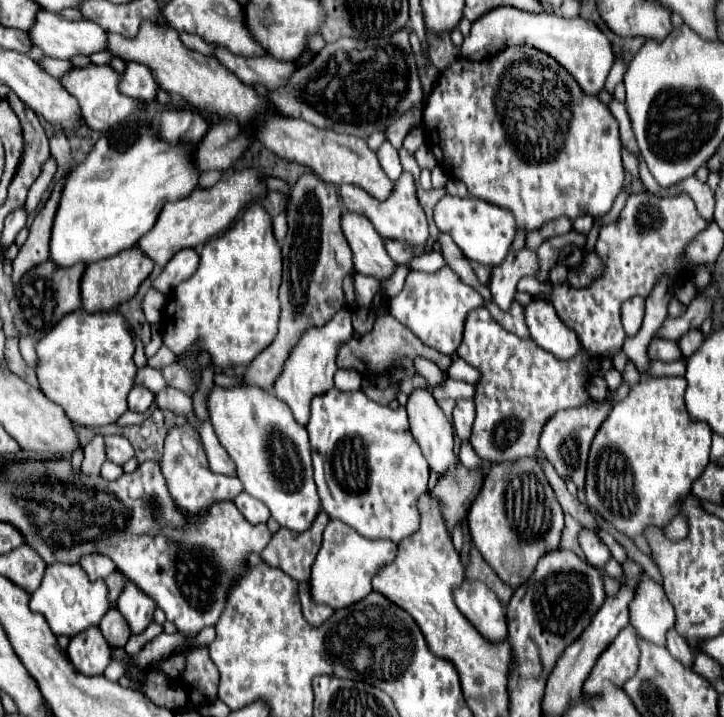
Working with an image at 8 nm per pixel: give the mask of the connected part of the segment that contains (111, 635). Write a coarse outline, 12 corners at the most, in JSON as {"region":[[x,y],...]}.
{"region":[[117,608],[103,616],[101,628],[113,648],[125,646],[131,636]]}

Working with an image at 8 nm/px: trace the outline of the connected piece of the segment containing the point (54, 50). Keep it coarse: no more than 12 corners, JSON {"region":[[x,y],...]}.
{"region":[[37,12],[29,32],[45,56],[105,50],[107,34],[85,18]]}

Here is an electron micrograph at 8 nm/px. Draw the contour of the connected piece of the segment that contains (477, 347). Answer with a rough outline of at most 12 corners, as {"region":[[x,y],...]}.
{"region":[[469,314],[457,356],[483,374],[471,444],[535,456],[557,410],[591,400],[583,348],[561,362]]}

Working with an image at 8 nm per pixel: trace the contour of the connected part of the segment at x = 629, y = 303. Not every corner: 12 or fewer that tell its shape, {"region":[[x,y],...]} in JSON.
{"region":[[635,296],[621,308],[627,336],[641,328],[645,299]]}

